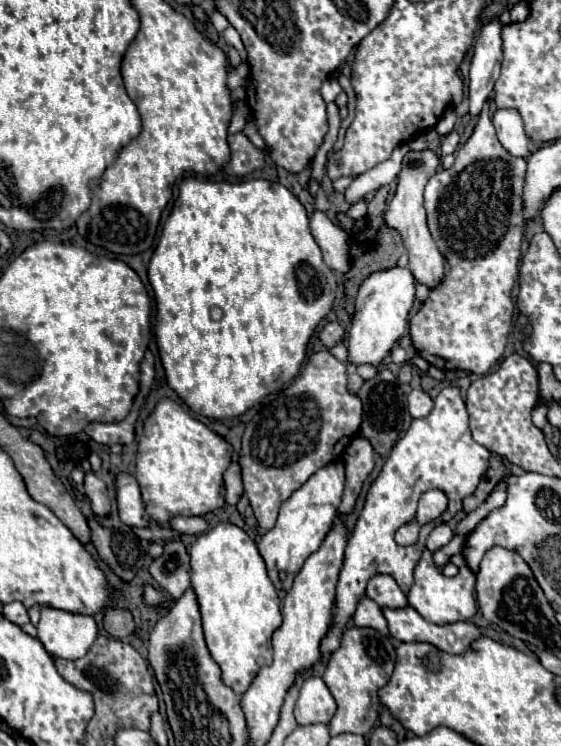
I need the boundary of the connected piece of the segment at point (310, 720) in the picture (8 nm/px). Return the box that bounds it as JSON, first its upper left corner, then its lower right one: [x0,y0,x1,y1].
[295,677,337,725]

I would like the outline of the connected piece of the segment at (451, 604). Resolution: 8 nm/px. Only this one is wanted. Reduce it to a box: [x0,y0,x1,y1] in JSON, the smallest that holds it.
[407,551,477,625]

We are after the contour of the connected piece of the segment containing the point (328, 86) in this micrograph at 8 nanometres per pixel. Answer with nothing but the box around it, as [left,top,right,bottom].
[321,79,341,103]

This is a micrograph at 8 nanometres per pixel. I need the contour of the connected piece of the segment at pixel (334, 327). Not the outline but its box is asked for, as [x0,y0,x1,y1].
[319,323,345,349]

